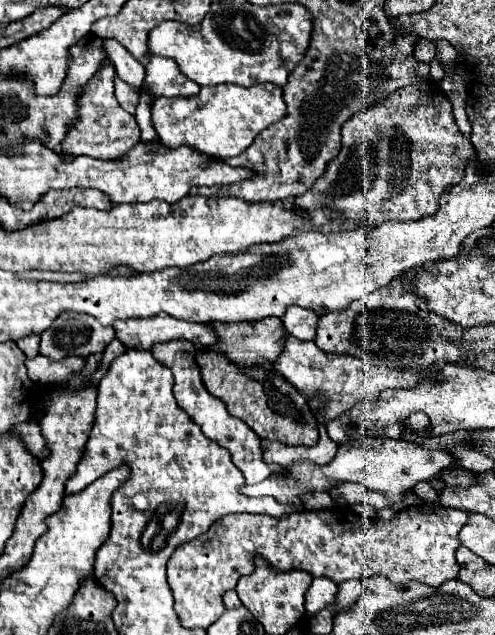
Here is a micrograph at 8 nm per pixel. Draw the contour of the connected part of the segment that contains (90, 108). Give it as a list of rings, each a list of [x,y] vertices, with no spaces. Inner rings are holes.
[[[104,63],[100,71],[82,87],[78,95],[78,117],[68,125],[68,131],[60,143],[60,149],[64,153],[114,159],[126,155],[130,147],[140,141],[140,129],[134,115],[126,113],[114,97],[114,77],[116,77],[114,65]]]

